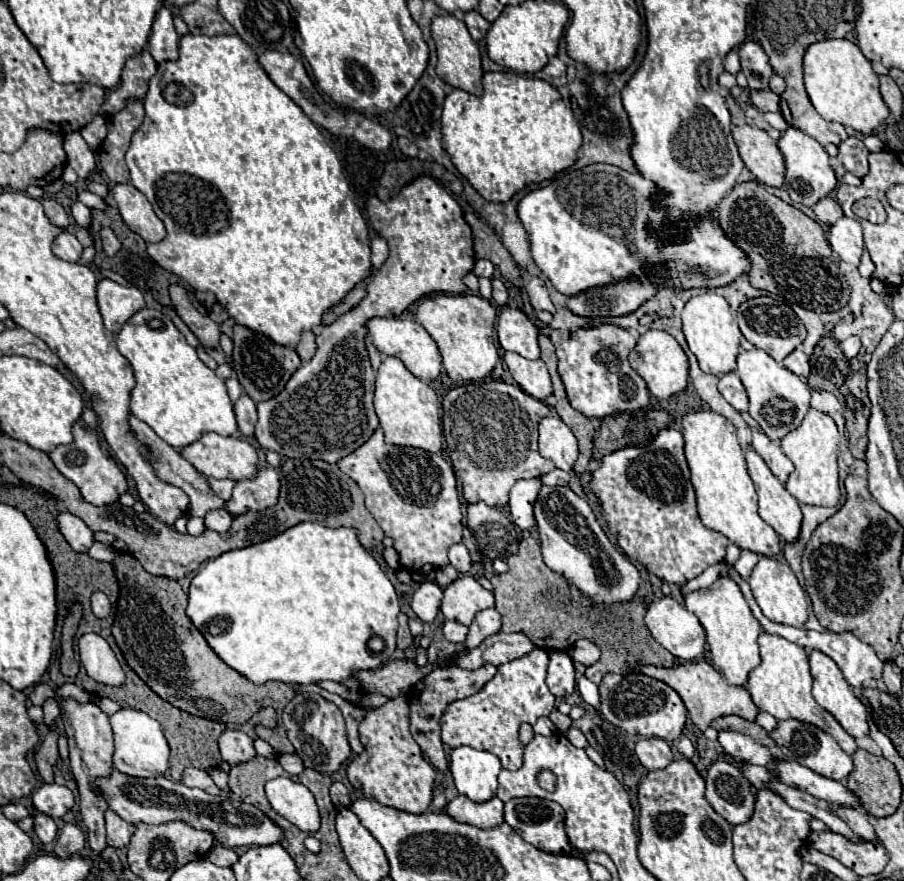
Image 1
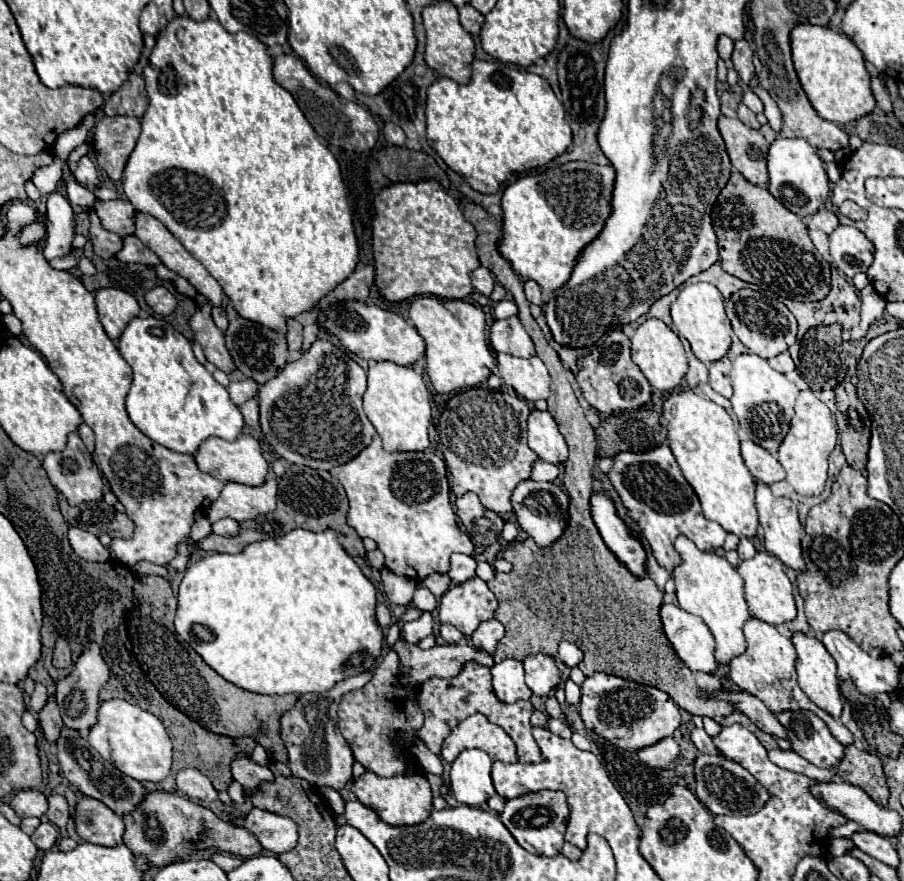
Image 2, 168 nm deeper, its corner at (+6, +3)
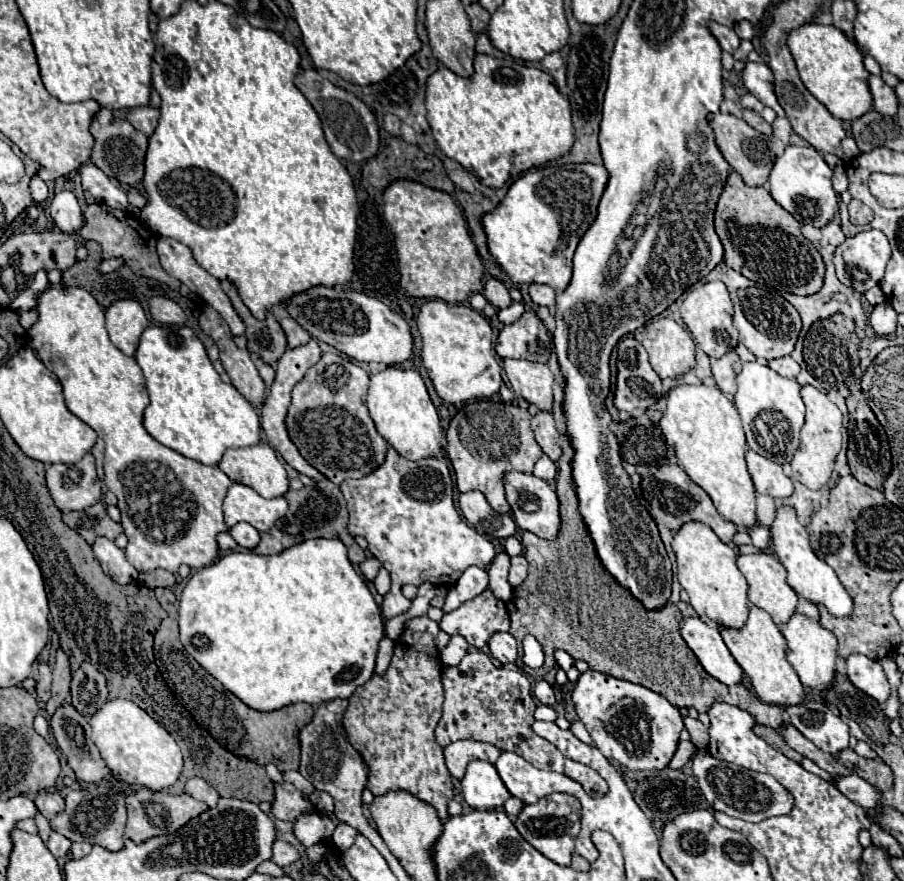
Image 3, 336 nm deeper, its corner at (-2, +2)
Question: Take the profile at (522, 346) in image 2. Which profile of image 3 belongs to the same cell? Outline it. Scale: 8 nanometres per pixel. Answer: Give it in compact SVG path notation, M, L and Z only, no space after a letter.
M526 311L518 321L504 325L498 335L496 353L500 357L546 363L550 357L550 347L552 341L544 323L536 317L534 311Z

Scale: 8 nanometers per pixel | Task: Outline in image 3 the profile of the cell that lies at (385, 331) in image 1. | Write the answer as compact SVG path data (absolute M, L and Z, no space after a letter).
M318 285L294 295L286 303L286 309L314 339L336 347L354 361L394 365L404 363L414 355L414 339L408 321L382 301L364 293Z

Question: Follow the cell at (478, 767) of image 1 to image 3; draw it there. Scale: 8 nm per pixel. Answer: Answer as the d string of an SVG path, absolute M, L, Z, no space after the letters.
M470 761L462 779L462 797L472 809L496 809L510 797L496 767L488 761Z

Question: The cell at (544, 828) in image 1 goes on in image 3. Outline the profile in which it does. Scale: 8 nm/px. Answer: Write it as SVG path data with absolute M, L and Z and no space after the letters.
M550 793L538 803L524 805L516 819L518 833L542 855L552 859L558 865L570 865L574 853L574 839L580 833L580 803L576 797L566 793Z

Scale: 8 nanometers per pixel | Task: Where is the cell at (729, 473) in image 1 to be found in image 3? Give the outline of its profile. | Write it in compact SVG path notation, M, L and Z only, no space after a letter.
M678 385L668 393L668 409L660 421L660 429L666 437L666 443L674 447L680 467L688 473L688 477L700 485L710 499L714 501L714 507L718 509L720 517L734 523L738 529L750 529L756 527L756 491L754 483L750 479L750 473L746 469L744 453L748 449L744 429L740 423L740 415L732 401L718 389L708 385Z

